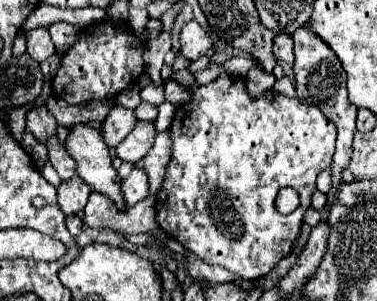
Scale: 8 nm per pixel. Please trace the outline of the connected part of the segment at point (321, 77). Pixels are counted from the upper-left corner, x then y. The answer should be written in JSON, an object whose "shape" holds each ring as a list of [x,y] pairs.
{"shape":[[[301,27],[299,31],[293,33],[293,53],[295,53],[295,61],[293,61],[293,73],[295,73],[295,89],[297,89],[297,97],[303,103],[315,105],[319,107],[335,125],[337,125],[337,145],[335,145],[335,155],[333,155],[333,163],[331,163],[331,189],[327,193],[327,203],[323,213],[327,213],[327,207],[331,207],[331,203],[335,203],[335,193],[339,193],[341,187],[341,175],[343,171],[349,167],[351,161],[351,141],[355,135],[355,119],[357,119],[357,107],[349,103],[347,99],[347,87],[345,87],[345,71],[337,59],[337,55],[329,49],[329,45],[325,45],[317,35],[313,35],[307,27]]]}

